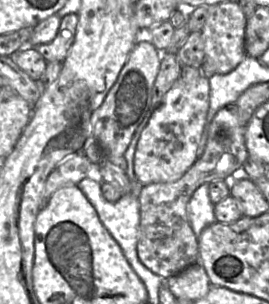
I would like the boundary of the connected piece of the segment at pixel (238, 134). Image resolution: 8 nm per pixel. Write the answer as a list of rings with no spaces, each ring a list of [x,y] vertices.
[[[235,103],[217,111],[208,133],[205,150],[201,157],[176,181],[151,183],[138,192],[140,225],[138,257],[153,273],[167,279],[199,262],[199,245],[191,227],[187,206],[196,189],[214,180],[231,181],[239,177],[243,164],[249,157],[245,144],[245,127],[241,125]]]

